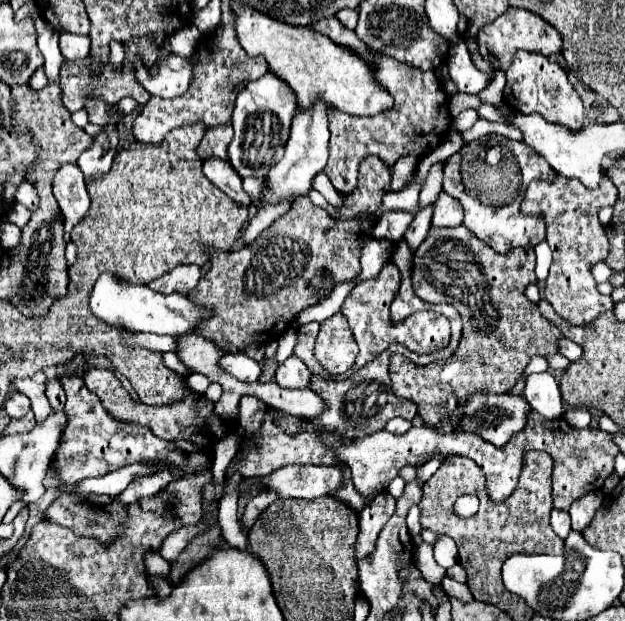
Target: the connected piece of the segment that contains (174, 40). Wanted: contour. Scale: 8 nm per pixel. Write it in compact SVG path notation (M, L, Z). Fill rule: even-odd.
M194 26L192 28L184 28L184 30L176 32L170 38L170 42L166 44L166 48L172 50L172 52L176 52L176 54L180 54L180 56L190 57L195 52L201 37L202 33L198 28L194 28Z

